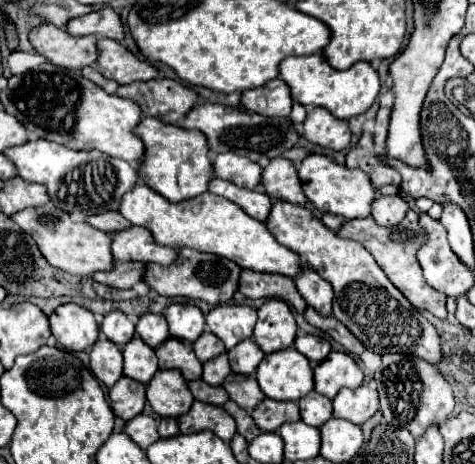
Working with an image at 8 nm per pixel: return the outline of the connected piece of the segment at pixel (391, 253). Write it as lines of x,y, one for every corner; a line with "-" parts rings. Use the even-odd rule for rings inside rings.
409,210
407,216
397,226
391,226
391,228
379,226
375,220
371,220
371,216
369,218
363,218
363,220
361,218
347,220
337,234
343,236
343,238
351,238
351,240
357,240
357,242
365,244
369,248
369,252
373,254
373,258
377,260
377,264
381,268
385,268
387,278
401,290
401,294
415,308
427,310
427,312
431,312
433,316
437,316
441,320
447,318
447,308
445,308
447,296
443,292
437,292
435,288
431,288
425,282
423,272
421,272
421,266
419,266
419,260
417,260
417,250
427,240
427,232
419,226
419,214
415,210

